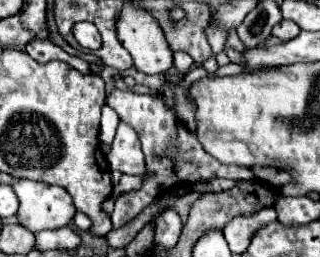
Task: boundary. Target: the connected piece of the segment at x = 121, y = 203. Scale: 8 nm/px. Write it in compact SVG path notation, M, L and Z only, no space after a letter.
M113 89L107 97L107 105L111 105L119 119L127 125L131 125L143 145L143 153L145 153L145 163L147 163L147 173L149 179L143 183L143 187L139 191L129 191L117 197L115 201L115 211L113 211L113 227L121 227L127 221L131 221L143 207L147 207L157 195L163 193L163 187L175 187L179 185L191 185L195 181L205 181L205 179L213 179L213 177L227 177L227 179L254 179L255 173L249 167L237 167L237 165L225 165L219 163L215 157L211 157L209 153L203 151L201 143L197 141L195 133L191 133L177 117L171 109L167 109L167 105L157 97L157 95L137 95L131 93L129 89Z

